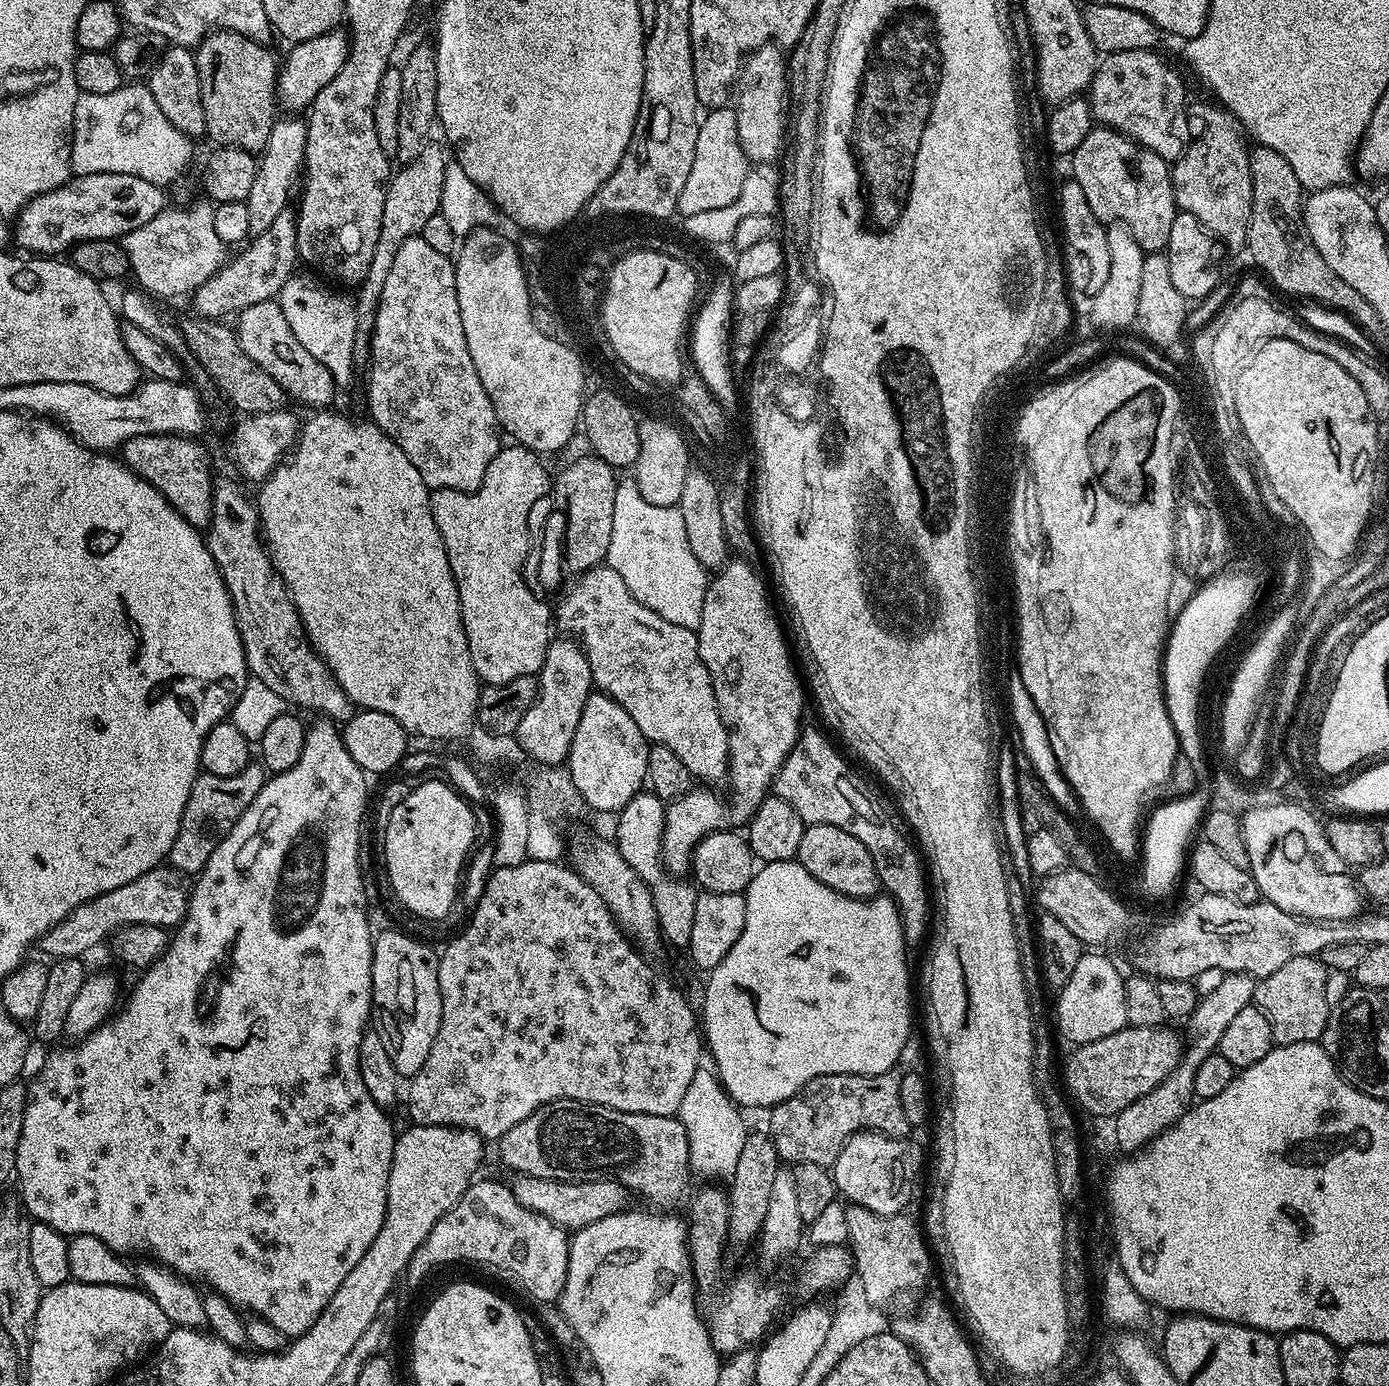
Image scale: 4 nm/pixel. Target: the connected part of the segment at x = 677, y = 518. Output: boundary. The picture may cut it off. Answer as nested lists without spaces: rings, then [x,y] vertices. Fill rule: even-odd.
[[[621,479],[614,490],[614,530],[610,533],[610,550],[607,567],[622,574],[622,582],[642,606],[654,610],[666,622],[674,626],[686,626],[695,630],[702,622],[702,606],[708,589],[709,573],[694,558],[690,542],[686,542],[686,526],[682,522],[679,507],[660,506],[648,502],[639,492],[635,479]]]

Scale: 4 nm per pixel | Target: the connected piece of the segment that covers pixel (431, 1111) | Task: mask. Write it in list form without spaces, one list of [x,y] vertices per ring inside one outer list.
[[[524,860],[518,866],[506,866],[505,868],[496,868],[492,876],[486,882],[485,890],[478,903],[471,909],[472,921],[468,924],[465,932],[460,932],[448,945],[441,951],[438,956],[438,986],[442,994],[442,1022],[438,1026],[438,1038],[434,1038],[434,1046],[430,1046],[430,1055],[426,1058],[426,1062],[422,1062],[422,1070],[418,1070],[418,1074],[411,1077],[409,1086],[406,1088],[406,1100],[408,1096],[408,1112],[412,1115],[411,1123],[413,1125],[429,1124],[430,1126],[446,1126],[447,1128],[470,1128],[474,1132],[479,1132],[481,1137],[488,1142],[499,1141],[501,1136],[506,1134],[506,1130],[510,1130],[510,1126],[518,1126],[518,1122],[522,1122],[522,1118],[526,1118],[530,1114],[534,1114],[534,1110],[538,1110],[544,1104],[549,1104],[555,1100],[578,1100],[582,1104],[601,1104],[607,1108],[614,1110],[622,1110],[623,1112],[637,1112],[638,1114],[654,1114],[655,1116],[676,1116],[682,1106],[682,1097],[686,1094],[686,1089],[690,1086],[690,1082],[694,1079],[694,1074],[702,1066],[700,1060],[700,1048],[702,1052],[702,1028],[698,1023],[698,1016],[692,1013],[692,1008],[688,1005],[688,1000],[672,985],[672,980],[668,976],[659,976],[656,968],[651,964],[649,957],[637,945],[625,936],[623,930],[616,924],[616,920],[610,914],[610,910],[606,906],[606,902],[602,900],[598,894],[598,890],[594,890],[594,886],[590,886],[590,882],[586,882],[575,868],[564,862],[538,862],[537,860]]]

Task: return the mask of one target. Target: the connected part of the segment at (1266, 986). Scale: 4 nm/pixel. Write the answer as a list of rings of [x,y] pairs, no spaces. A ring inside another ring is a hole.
[[[1303,956],[1290,958],[1290,962],[1257,983],[1254,1004],[1266,1014],[1277,1045],[1310,1044],[1323,1037],[1330,1011],[1328,979],[1330,973],[1319,956]]]

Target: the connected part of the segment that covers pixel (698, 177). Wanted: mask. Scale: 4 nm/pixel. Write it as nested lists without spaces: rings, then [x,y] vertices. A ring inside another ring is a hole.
[[[735,107],[711,109],[700,122],[694,166],[676,203],[679,215],[685,217],[702,214],[705,210],[718,210],[721,206],[730,206],[730,202],[734,202],[734,198],[742,194],[742,182],[746,182],[749,170],[749,158],[740,145]]]

